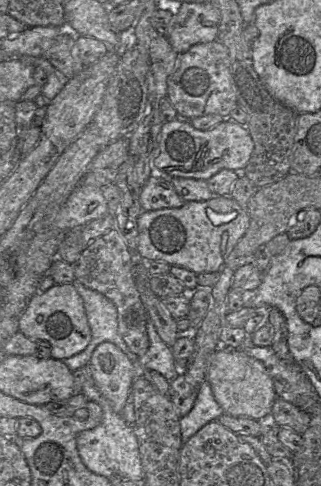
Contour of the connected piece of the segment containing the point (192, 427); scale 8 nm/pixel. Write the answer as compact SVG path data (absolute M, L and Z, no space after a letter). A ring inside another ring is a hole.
M205 380L199 387L193 408L179 419L182 443L187 442L207 423L217 421L223 413L223 409L214 398L209 382Z

